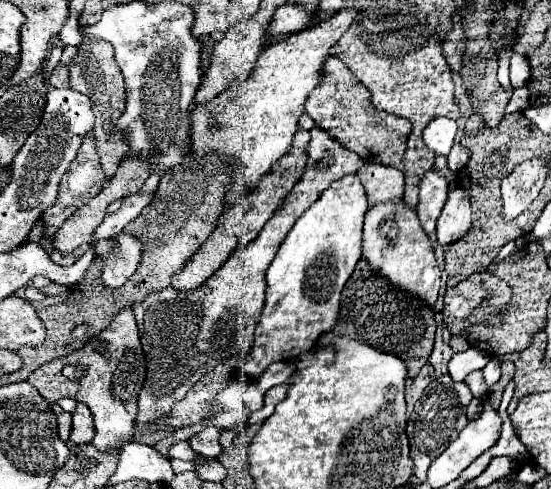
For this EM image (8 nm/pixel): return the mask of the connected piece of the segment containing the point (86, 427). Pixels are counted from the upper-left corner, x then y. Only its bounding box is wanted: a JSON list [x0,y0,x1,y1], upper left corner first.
[69,404,95,446]

